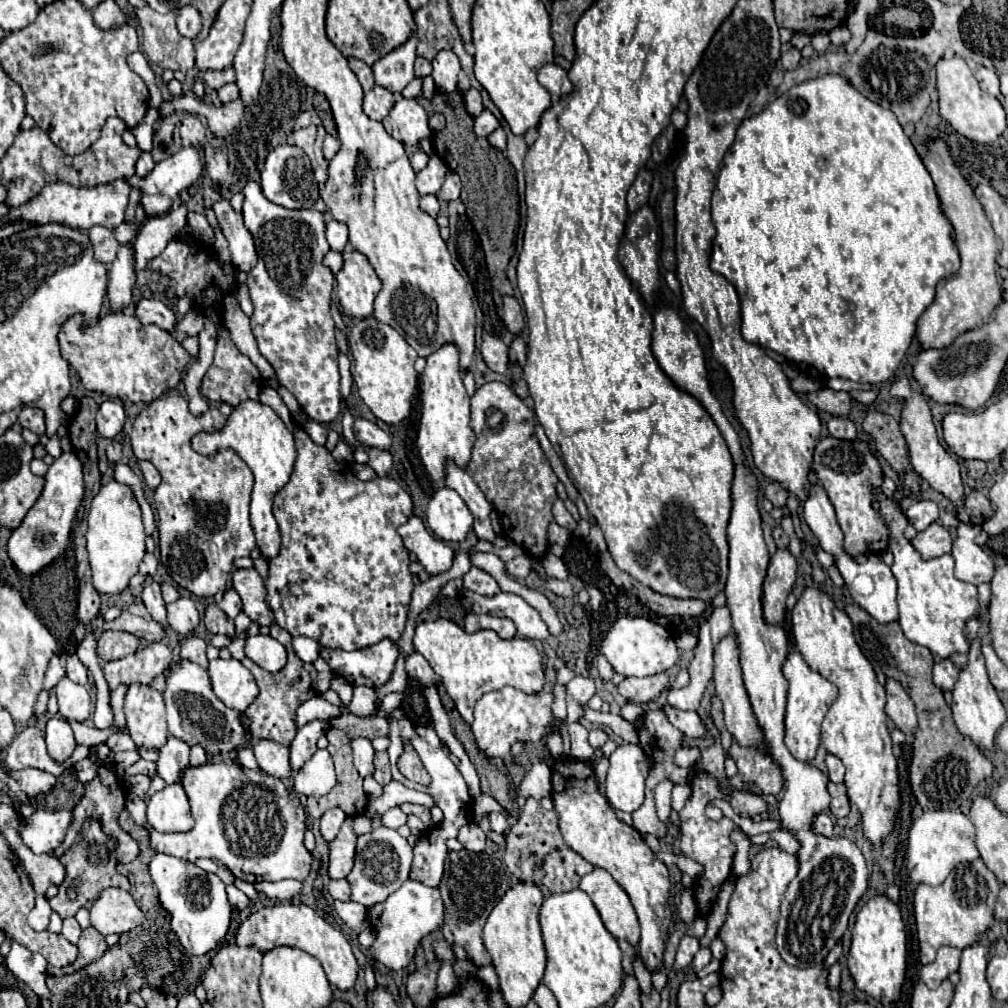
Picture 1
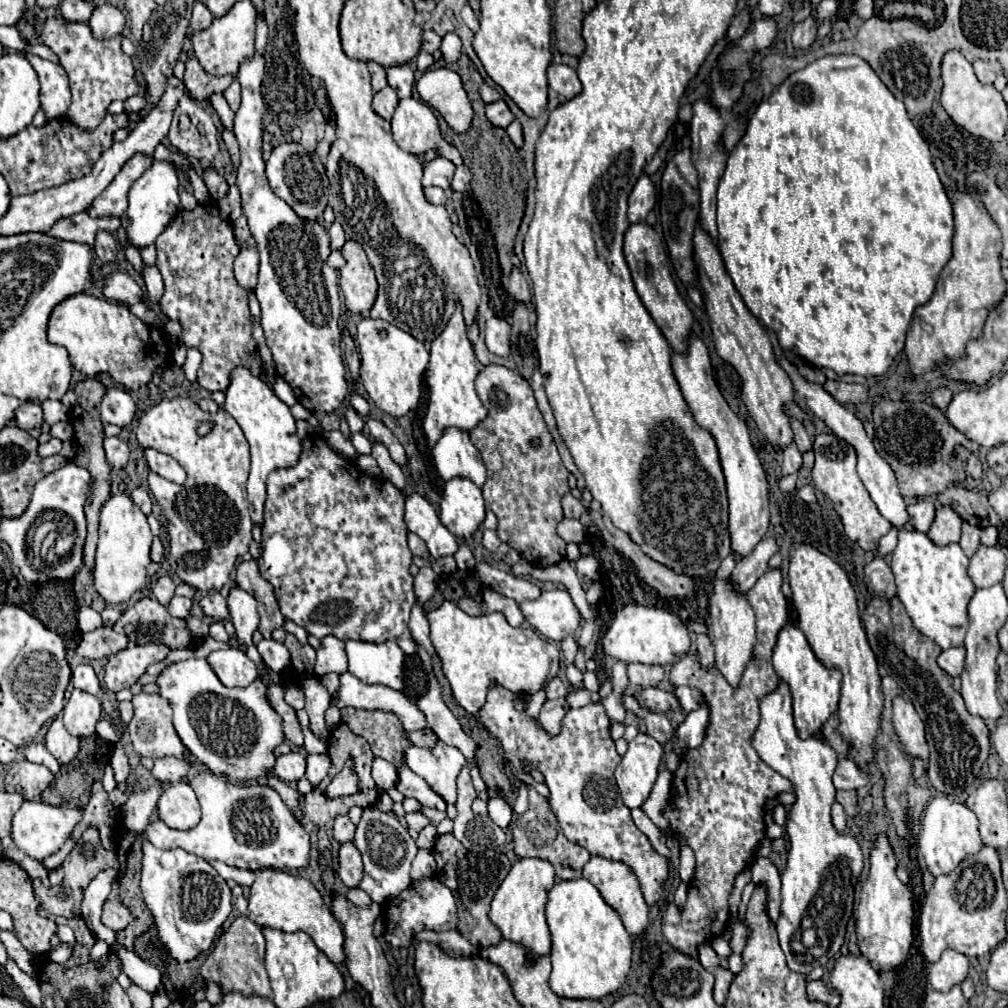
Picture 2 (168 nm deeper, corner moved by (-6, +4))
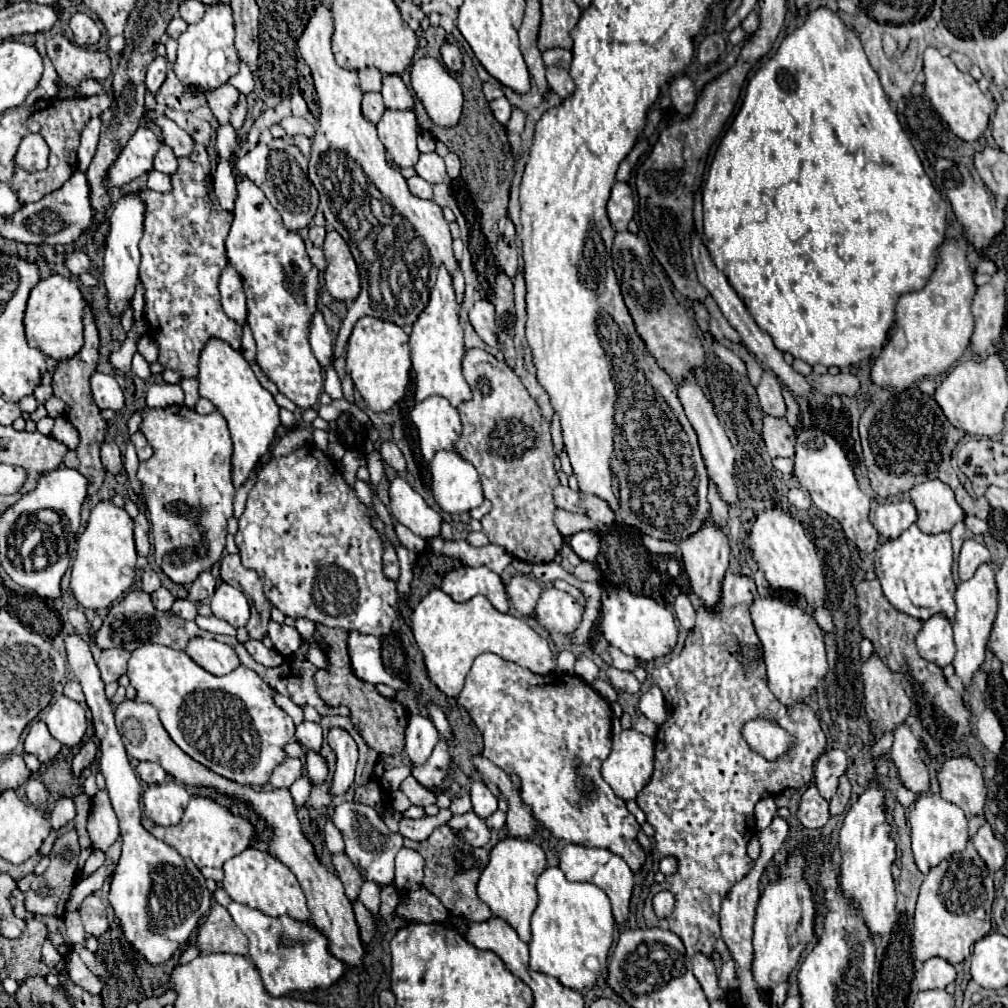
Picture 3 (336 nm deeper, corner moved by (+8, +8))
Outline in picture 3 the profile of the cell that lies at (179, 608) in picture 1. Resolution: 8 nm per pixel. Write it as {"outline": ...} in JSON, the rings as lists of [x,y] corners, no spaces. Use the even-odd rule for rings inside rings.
{"outline":[[[167,588],[155,590],[155,592],[151,594],[151,598],[153,598],[153,606],[155,606],[157,610],[161,610],[161,612],[171,610],[171,606],[173,606],[173,602],[175,602],[175,598],[171,596],[171,592],[169,592]]]}

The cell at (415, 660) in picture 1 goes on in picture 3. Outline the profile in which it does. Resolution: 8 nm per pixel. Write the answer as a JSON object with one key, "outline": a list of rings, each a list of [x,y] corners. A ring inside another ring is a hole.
{"outline":[[[305,444],[287,456],[273,458],[259,472],[257,482],[249,492],[245,512],[239,518],[235,544],[243,566],[261,576],[267,600],[285,616],[295,620],[307,618],[331,628],[341,626],[377,638],[389,636],[395,620],[397,590],[395,582],[383,574],[385,538],[371,524],[375,510],[359,500],[355,488],[345,482],[333,464],[333,458],[321,452],[315,444]]]}

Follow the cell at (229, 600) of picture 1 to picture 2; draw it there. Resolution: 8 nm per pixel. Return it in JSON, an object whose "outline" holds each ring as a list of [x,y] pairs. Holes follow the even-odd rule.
{"outline":[[[239,586],[231,588],[229,592],[229,598],[227,598],[227,608],[229,608],[229,614],[231,614],[231,622],[235,626],[235,634],[239,638],[241,644],[247,646],[247,656],[257,664],[257,670],[261,674],[261,678],[267,682],[267,684],[273,684],[271,676],[267,674],[267,666],[265,662],[261,660],[257,648],[253,646],[251,642],[251,634],[257,630],[259,626],[259,612],[257,612],[257,600],[241,590]]]}

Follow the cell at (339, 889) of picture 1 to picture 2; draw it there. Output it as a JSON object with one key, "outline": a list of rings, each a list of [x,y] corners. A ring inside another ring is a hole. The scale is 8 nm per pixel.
{"outline":[[[351,888],[349,892],[347,892],[347,900],[351,900],[353,904],[357,904],[357,906],[361,906],[361,908],[365,908],[365,906],[371,906],[371,898],[367,896],[367,892],[363,892],[361,888]]]}

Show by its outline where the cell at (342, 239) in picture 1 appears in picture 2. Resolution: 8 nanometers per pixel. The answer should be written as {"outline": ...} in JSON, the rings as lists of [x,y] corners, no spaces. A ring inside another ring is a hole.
{"outline":[[[333,222],[333,226],[329,228],[329,238],[331,238],[331,248],[339,250],[345,244],[345,234],[339,222]]]}

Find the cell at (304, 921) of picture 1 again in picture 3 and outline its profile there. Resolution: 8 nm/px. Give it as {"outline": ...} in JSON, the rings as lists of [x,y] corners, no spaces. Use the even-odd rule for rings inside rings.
{"outline":[[[247,848],[245,852],[241,852],[241,856],[227,860],[223,870],[225,870],[223,888],[231,896],[231,900],[245,904],[249,908],[255,908],[273,918],[291,916],[293,920],[299,920],[301,924],[313,926],[307,902],[305,902],[305,894],[303,894],[295,874],[283,862],[273,858],[271,854],[261,852],[257,848]]]}

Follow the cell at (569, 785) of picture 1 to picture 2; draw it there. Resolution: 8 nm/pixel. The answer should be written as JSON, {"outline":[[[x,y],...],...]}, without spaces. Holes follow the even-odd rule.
{"outline":[[[491,684],[487,702],[479,710],[479,720],[503,746],[505,764],[513,766],[517,772],[529,772],[523,766],[523,760],[537,766],[549,788],[549,806],[557,816],[563,834],[593,856],[621,860],[631,866],[641,882],[647,904],[653,906],[663,892],[669,862],[653,850],[649,838],[633,824],[631,810],[619,796],[613,772],[621,756],[611,740],[611,720],[605,714],[603,704],[589,702],[581,708],[569,708],[561,720],[561,732],[551,736],[543,730],[539,718],[527,716],[525,710],[517,712],[513,698],[515,694],[511,690]]]}

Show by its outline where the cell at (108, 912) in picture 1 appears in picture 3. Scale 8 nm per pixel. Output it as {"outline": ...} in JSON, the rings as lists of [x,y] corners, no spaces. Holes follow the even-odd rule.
{"outline":[[[97,894],[87,896],[87,898],[81,902],[79,912],[81,912],[83,926],[85,926],[85,932],[87,932],[87,934],[101,936],[103,932],[107,932],[107,928],[109,928],[107,908],[105,908],[105,902],[103,902]]]}

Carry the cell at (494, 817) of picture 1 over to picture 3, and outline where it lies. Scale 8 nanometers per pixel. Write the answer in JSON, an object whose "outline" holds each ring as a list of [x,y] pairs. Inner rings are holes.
{"outline":[[[473,782],[471,786],[471,802],[473,802],[473,812],[479,818],[489,818],[497,810],[497,798],[489,792],[489,788],[483,782]]]}

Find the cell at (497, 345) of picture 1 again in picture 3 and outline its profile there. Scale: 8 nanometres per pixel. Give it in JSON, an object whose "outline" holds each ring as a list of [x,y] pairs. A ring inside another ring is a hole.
{"outline":[[[479,300],[471,310],[469,310],[469,322],[479,334],[479,338],[489,344],[497,346],[497,334],[495,334],[495,308],[489,300]]]}

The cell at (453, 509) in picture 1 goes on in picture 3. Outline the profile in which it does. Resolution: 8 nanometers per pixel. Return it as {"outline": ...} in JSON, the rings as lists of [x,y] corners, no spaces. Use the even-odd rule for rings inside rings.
{"outline":[[[437,452],[429,464],[433,476],[433,496],[447,514],[469,512],[483,502],[477,470],[457,452]]]}

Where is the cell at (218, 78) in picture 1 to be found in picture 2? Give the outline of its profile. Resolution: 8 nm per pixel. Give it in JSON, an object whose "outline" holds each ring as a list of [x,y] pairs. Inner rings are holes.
{"outline":[[[189,50],[189,60],[183,76],[183,84],[189,98],[199,102],[209,102],[211,94],[223,94],[231,82],[233,82],[233,76],[209,76]]]}

